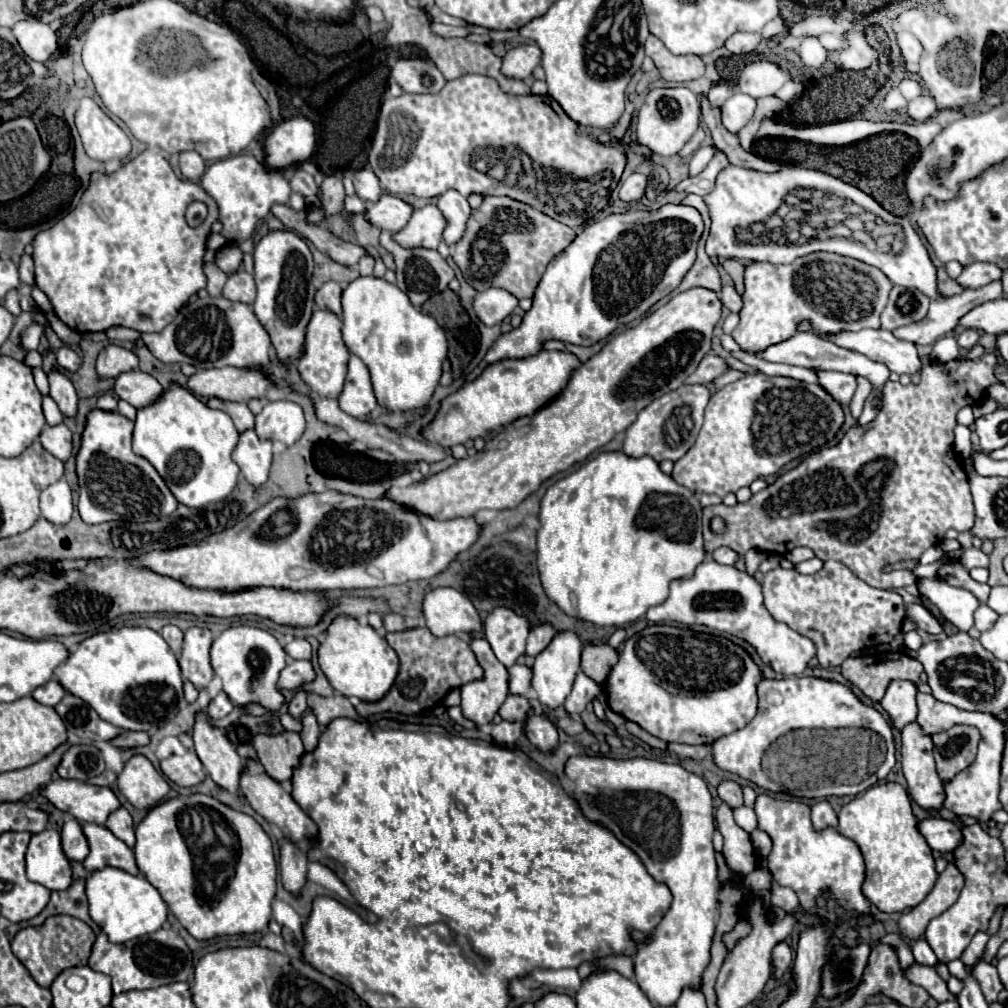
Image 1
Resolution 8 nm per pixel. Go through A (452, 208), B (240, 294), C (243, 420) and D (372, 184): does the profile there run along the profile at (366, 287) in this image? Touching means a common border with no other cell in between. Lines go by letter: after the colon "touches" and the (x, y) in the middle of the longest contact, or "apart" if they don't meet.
A: apart
B: apart
C: apart
D: apart

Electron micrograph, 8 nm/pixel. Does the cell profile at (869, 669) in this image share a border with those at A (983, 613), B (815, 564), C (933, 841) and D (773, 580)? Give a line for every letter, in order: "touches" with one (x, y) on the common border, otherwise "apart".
A: apart
B: apart
C: apart
D: touches (843, 661)

